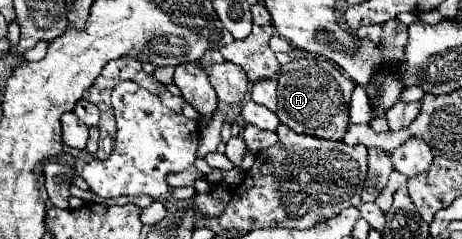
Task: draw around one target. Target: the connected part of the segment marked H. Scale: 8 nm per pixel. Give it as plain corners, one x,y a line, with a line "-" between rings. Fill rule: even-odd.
320,56
296,58
280,66
278,72
278,118
298,134
340,140
350,126
348,102
354,88
356,84
332,60

